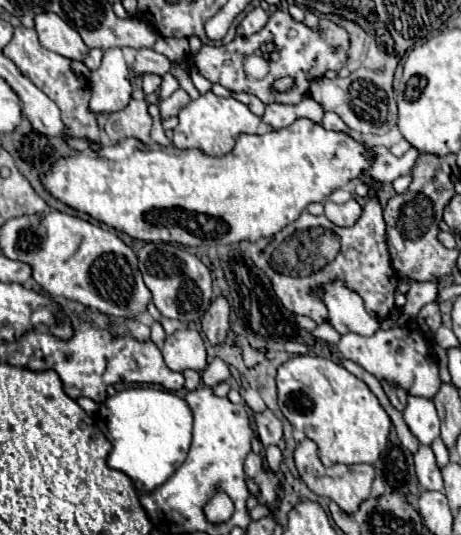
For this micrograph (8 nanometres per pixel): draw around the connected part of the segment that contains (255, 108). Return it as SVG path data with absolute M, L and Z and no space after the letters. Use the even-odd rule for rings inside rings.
M233 92L231 94L233 98L237 98L239 102L243 102L243 104L247 104L249 106L249 110L253 112L253 114L257 114L257 116L263 116L263 112L265 112L265 104L257 98L257 96L253 96L253 94L247 94L247 92Z

